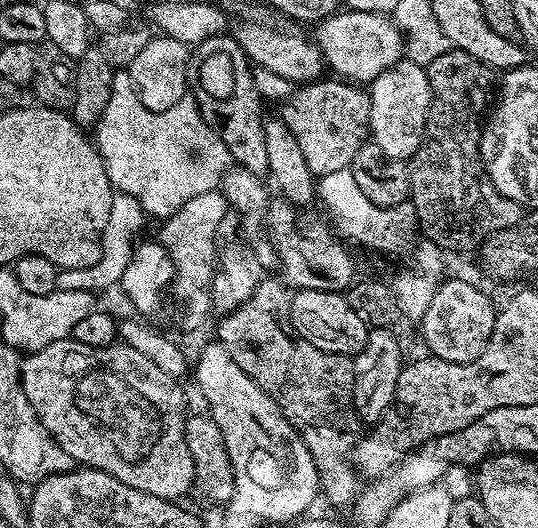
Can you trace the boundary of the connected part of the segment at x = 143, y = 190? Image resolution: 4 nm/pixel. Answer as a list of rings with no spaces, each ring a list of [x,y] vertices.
[[[114,76],[111,99],[107,99],[107,111],[103,111],[103,119],[99,119],[95,130],[95,144],[97,154],[103,159],[109,181],[116,192],[126,193],[135,198],[141,205],[141,210],[150,218],[166,219],[179,212],[189,200],[212,190],[215,181],[204,177],[200,167],[189,162],[189,141],[205,141],[206,147],[211,152],[218,154],[222,152],[221,140],[213,134],[209,124],[203,119],[196,96],[186,95],[183,99],[179,99],[179,103],[175,103],[175,107],[156,113],[143,107],[143,103],[137,98],[137,92],[133,89],[133,80],[129,76]]]

